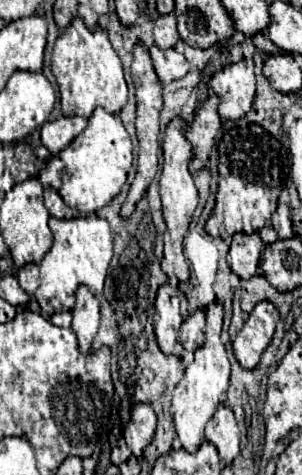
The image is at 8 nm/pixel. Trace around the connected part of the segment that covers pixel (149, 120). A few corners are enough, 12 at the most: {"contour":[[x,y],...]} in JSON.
{"contour":[[142,41],[134,45],[138,169],[120,215],[128,217],[158,171],[162,83]]}

